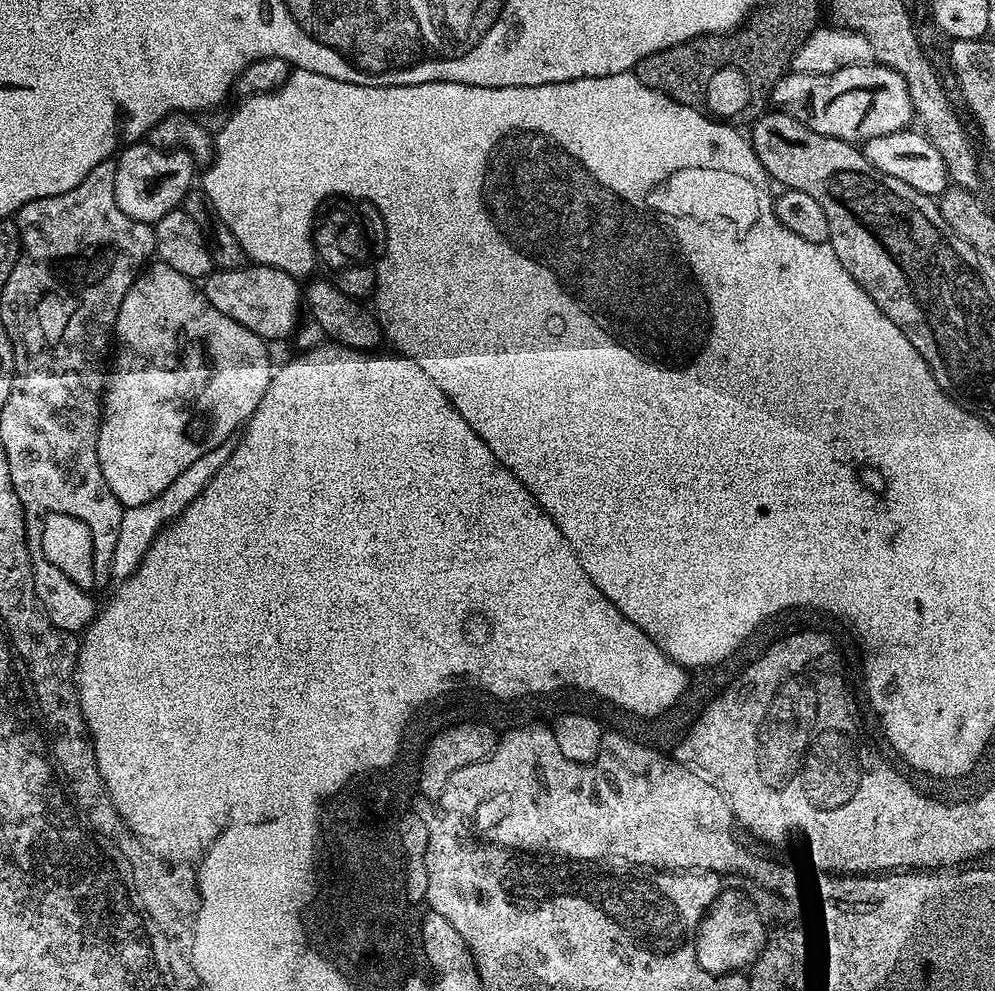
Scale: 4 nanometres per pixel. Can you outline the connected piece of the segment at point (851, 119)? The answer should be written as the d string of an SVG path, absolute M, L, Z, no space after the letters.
M855 64L830 74L789 71L777 82L770 97L773 109L798 118L810 130L849 142L863 142L882 134L905 131L913 123L908 83L884 64Z

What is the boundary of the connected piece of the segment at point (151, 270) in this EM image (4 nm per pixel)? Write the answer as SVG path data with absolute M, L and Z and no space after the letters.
M159 262L149 263L141 271L126 290L116 315L114 359L106 376L98 434L102 478L106 478L106 486L121 506L133 508L158 498L182 470L198 462L202 454L229 443L243 429L272 381L274 363L268 357L268 348L258 334L210 306L190 277Z

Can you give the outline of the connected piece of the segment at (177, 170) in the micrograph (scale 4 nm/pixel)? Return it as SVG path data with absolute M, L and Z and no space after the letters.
M146 142L127 145L115 157L115 161L114 198L118 202L118 210L122 210L122 214L138 222L146 222L150 225L155 225L156 221L166 218L166 214L170 214L174 209L183 205L185 196L194 188L192 175L198 172L198 165L189 152L167 152L150 146Z

